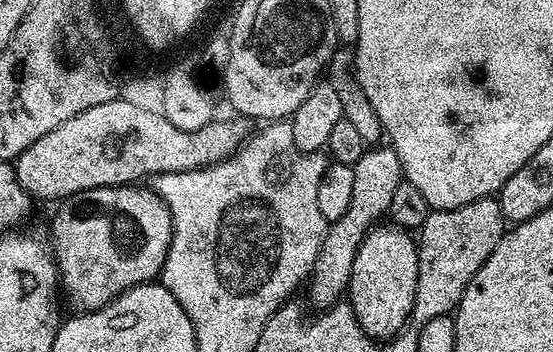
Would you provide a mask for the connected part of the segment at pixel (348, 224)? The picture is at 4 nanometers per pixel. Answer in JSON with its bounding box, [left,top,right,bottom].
[306,146,404,310]

